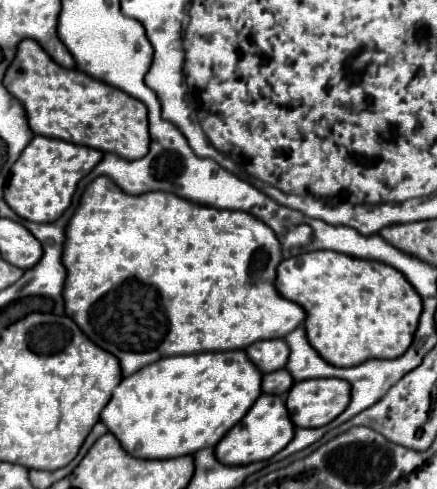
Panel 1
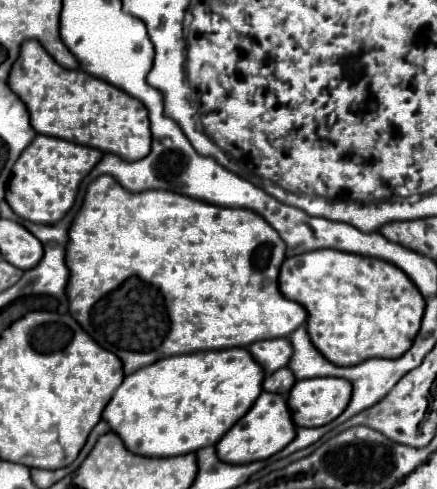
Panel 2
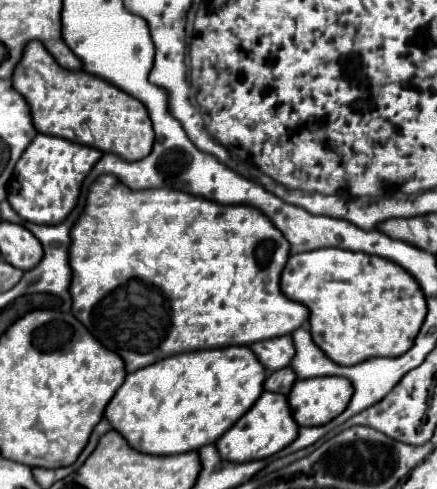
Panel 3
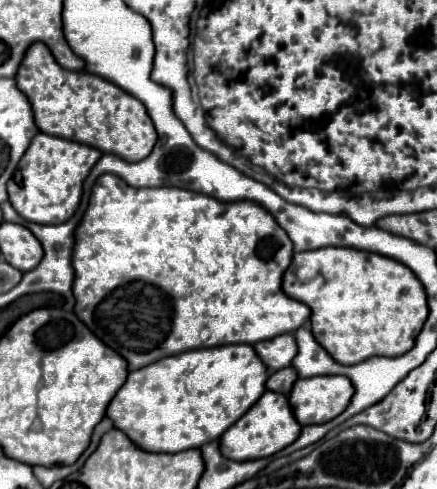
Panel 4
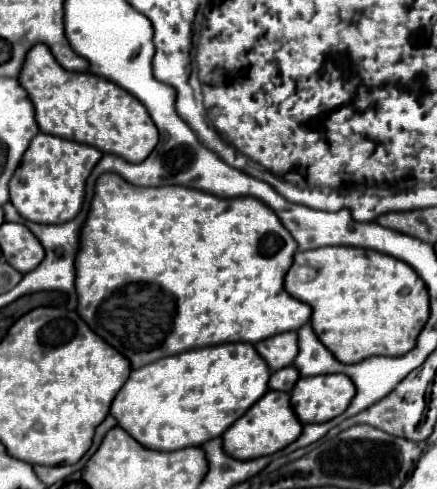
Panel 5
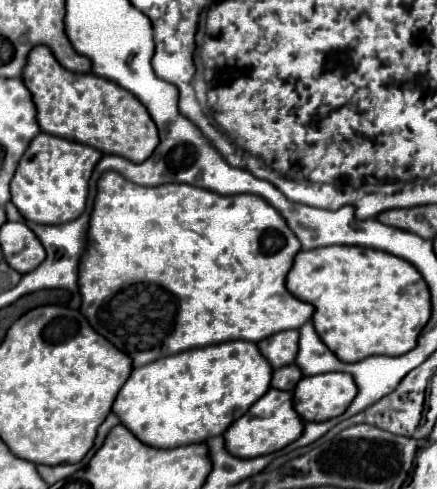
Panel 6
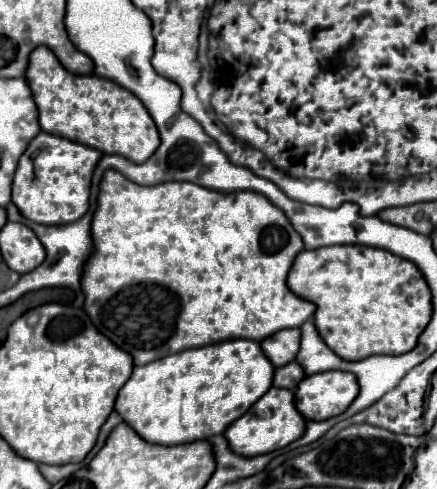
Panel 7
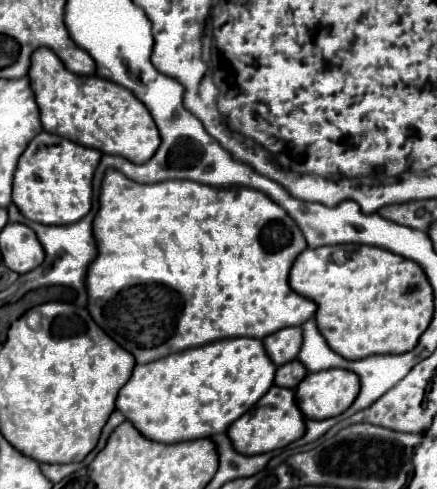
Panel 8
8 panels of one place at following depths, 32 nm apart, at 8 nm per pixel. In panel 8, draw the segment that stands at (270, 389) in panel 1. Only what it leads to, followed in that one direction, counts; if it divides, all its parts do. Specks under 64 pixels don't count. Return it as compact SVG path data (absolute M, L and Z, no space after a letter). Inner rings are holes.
M292 360L276 370L274 384L280 388L296 388L296 384L300 384L304 376L306 376L306 368L298 360Z

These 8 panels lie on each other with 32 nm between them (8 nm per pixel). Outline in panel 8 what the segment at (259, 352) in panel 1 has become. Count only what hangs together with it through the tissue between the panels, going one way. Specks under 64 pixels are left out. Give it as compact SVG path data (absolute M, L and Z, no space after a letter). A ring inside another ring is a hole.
M282 328L262 340L264 350L268 352L270 360L276 366L286 364L288 360L294 360L302 346L302 330L300 328Z

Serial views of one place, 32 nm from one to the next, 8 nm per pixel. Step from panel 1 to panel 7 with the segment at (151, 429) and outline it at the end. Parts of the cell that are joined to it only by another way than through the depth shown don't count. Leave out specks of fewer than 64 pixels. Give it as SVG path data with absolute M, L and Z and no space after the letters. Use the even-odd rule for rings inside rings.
M224 340L218 344L190 348L166 358L154 360L146 366L136 366L128 382L120 388L114 410L122 416L134 432L152 444L178 446L198 440L208 440L210 436L222 434L234 420L238 420L248 408L268 392L272 386L274 366L264 356L262 348L254 340Z

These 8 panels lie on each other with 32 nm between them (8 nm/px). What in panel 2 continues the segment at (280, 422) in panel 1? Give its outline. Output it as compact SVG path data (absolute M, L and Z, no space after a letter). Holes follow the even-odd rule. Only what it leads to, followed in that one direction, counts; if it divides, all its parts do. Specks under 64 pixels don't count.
M262 392L254 406L248 410L246 416L242 416L216 444L216 454L226 464L248 464L256 460L268 460L282 448L286 448L296 436L296 426L292 424L286 400L278 394Z

